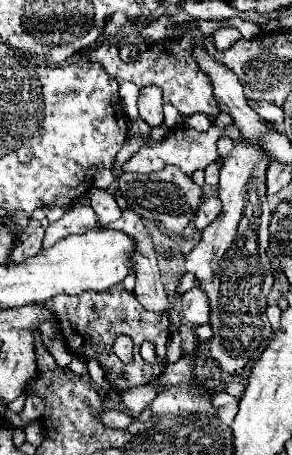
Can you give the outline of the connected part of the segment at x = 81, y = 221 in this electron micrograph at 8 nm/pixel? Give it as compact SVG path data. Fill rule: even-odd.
M79 197L71 211L67 211L59 221L49 223L49 227L45 229L45 239L43 239L43 247L51 247L55 241L71 235L71 233L79 233L79 231L89 231L97 225L97 215L91 207L91 203L87 201L87 197Z

